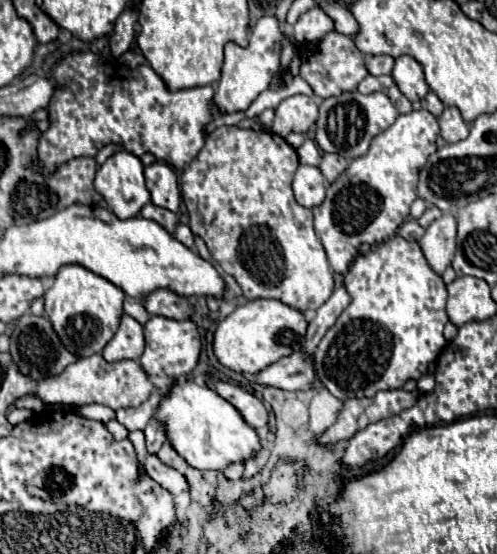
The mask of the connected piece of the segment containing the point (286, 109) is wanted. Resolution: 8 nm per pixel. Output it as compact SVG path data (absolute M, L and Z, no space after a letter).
M293 95L275 107L273 133L287 137L289 133L307 133L317 121L317 103L307 95Z

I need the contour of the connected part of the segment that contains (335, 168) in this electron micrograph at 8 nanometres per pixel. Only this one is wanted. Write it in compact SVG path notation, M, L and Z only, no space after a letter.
M323 153L321 159L321 173L327 177L327 181L335 181L335 177L341 175L341 171L345 171L347 161L343 157L337 157L337 153Z

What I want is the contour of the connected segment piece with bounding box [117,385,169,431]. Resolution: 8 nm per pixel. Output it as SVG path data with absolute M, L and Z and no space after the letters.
M169 385L155 389L151 393L151 397L145 403L141 403L139 407L119 409L117 411L117 421L121 425L125 425L129 431L145 429L145 425L149 423L149 419L153 419L153 413L157 413L157 401L161 401L161 393L169 393Z

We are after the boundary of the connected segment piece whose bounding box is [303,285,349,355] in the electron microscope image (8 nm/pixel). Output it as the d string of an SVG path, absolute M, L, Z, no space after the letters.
M341 285L333 291L333 295L315 311L313 321L309 323L307 335L305 335L305 345L303 349L311 355L315 351L315 347L319 345L321 337L327 333L327 329L331 325L335 325L337 317L343 313L343 309L349 305L349 293L347 289Z

